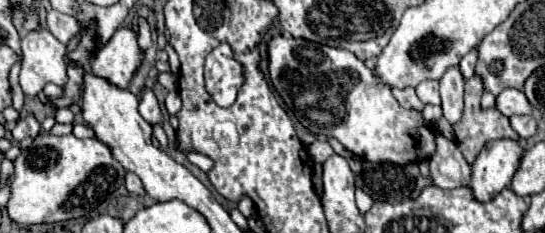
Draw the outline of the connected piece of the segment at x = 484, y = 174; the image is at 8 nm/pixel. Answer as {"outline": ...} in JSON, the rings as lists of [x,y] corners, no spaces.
{"outline":[[[503,138],[487,142],[471,166],[471,188],[475,198],[479,202],[487,202],[507,188],[519,168],[519,158],[523,158],[523,146],[519,140]]]}

